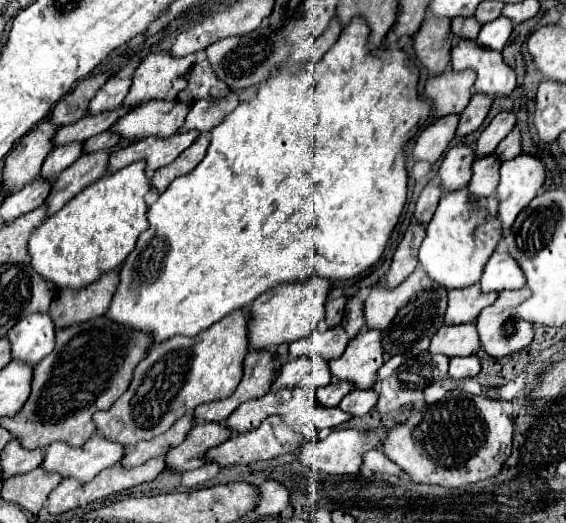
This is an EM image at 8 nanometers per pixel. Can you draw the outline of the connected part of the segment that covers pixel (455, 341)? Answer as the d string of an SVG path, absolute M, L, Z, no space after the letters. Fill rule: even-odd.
M459 324L459 326L443 326L431 338L429 352L443 356L471 356L479 350L479 336L475 324Z

